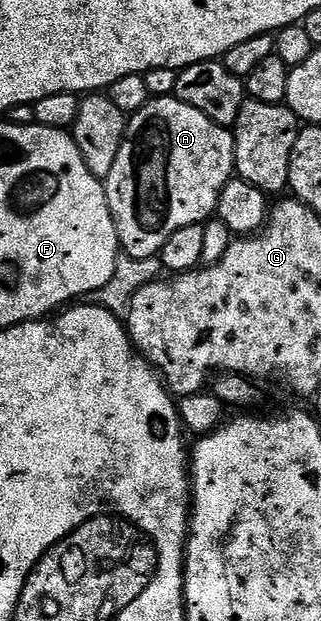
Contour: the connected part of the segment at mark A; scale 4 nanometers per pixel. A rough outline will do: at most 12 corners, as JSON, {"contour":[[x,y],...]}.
{"contour":[[175,96],[103,179],[120,249],[158,257],[235,174],[232,129]]}

